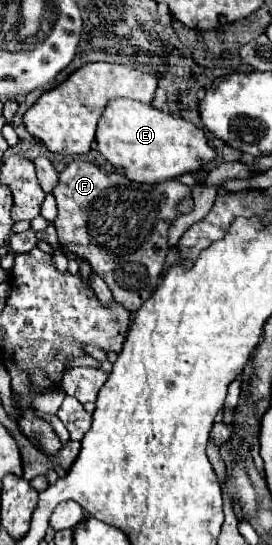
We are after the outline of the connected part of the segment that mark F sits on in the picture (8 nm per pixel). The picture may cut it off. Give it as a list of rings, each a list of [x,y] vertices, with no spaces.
[[[74,160],[60,172],[54,188],[58,218],[54,222],[58,240],[80,258],[86,258],[114,294],[114,300],[136,312],[152,296],[160,282],[168,254],[168,228],[178,218],[178,202],[190,196],[190,186],[178,180],[138,184],[124,174],[110,174],[92,162]]]

